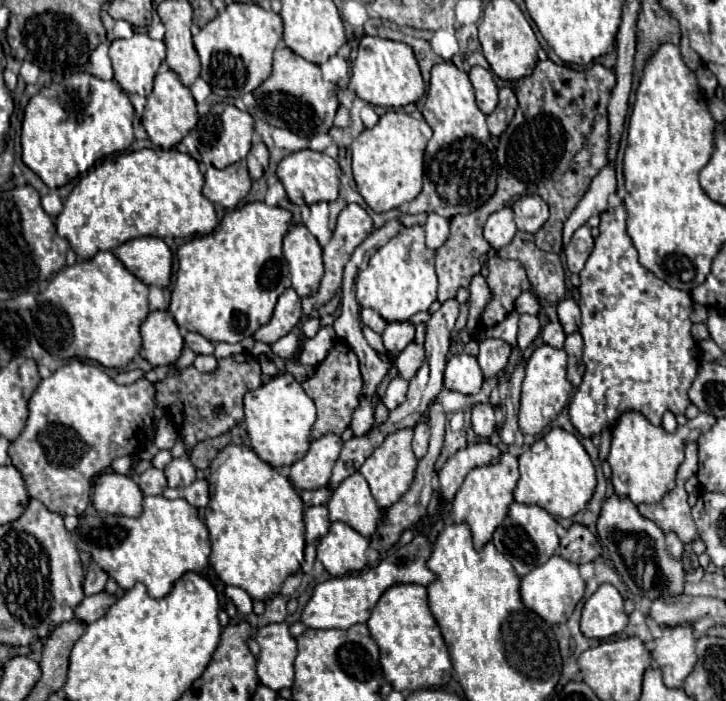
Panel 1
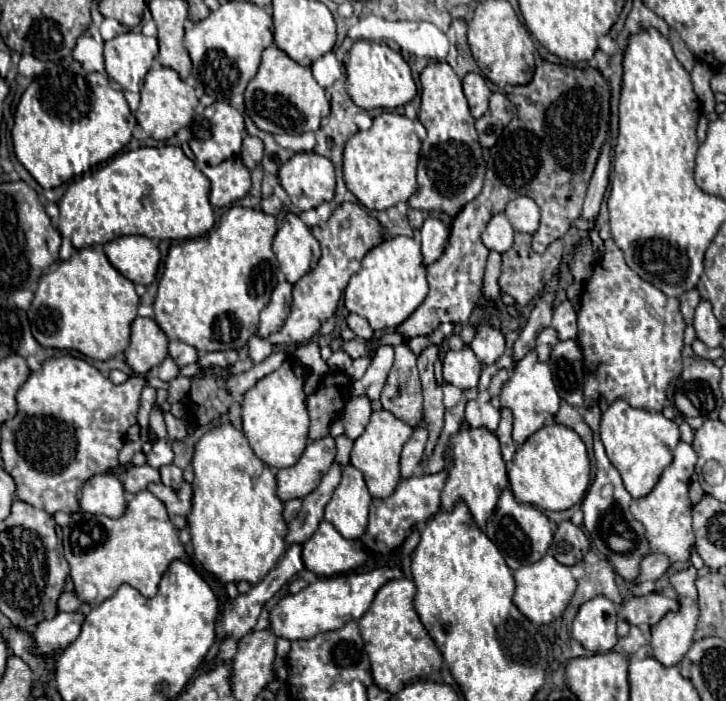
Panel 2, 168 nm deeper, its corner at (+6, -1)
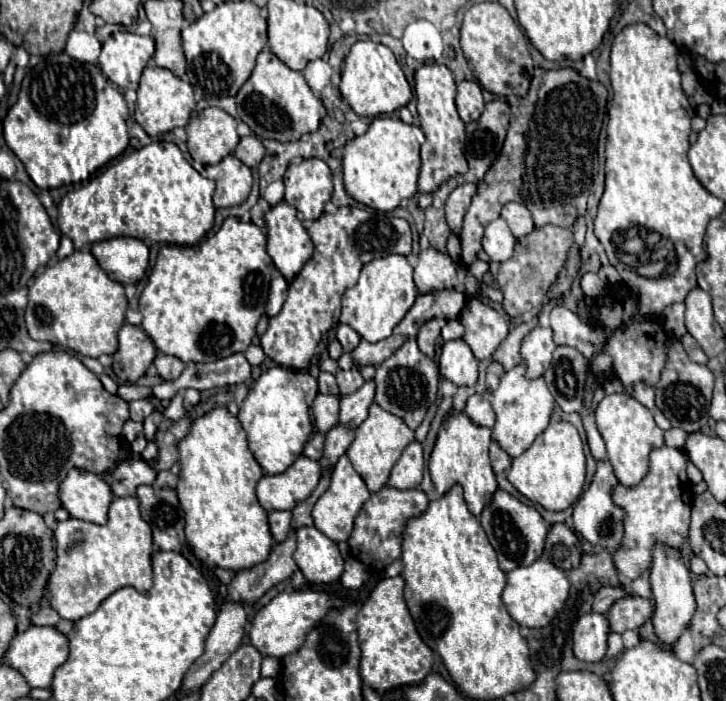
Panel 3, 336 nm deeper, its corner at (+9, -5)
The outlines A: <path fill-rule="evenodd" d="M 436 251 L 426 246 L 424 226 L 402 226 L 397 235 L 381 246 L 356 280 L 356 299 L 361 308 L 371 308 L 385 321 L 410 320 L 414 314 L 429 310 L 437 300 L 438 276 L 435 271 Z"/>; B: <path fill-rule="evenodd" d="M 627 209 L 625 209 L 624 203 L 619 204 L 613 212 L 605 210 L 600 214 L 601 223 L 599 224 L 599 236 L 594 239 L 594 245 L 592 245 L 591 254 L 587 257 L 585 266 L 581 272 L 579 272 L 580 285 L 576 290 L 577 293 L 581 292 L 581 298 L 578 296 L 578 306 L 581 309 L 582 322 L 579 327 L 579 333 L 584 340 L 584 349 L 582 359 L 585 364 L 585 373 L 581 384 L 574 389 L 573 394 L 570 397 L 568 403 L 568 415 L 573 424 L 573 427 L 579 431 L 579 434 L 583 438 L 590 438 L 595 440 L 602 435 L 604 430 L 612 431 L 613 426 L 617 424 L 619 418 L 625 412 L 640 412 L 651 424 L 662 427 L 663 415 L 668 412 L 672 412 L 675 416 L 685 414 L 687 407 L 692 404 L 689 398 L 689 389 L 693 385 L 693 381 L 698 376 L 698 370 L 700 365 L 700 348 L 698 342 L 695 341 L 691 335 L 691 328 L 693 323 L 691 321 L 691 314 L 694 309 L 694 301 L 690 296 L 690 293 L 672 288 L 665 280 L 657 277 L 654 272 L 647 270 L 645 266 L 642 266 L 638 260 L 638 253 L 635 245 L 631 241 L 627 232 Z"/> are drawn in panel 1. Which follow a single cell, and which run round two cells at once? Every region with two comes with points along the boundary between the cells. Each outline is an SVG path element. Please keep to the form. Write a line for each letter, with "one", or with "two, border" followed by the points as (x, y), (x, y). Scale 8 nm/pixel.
A: one
B: one

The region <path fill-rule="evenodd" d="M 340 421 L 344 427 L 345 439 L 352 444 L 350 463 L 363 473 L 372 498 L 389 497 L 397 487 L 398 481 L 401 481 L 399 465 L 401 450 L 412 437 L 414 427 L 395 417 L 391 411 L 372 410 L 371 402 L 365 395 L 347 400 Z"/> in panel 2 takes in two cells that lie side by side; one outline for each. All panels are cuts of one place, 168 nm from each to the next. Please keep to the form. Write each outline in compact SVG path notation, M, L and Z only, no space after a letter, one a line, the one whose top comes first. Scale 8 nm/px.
M365 395L347 400L340 416L347 441L351 442L362 435L370 421L371 413L371 402Z
M385 409L372 410L370 421L362 435L351 441L350 463L363 473L365 483L372 498L387 498L393 493L400 475L400 455L403 445L409 441L414 432L414 427L401 421Z

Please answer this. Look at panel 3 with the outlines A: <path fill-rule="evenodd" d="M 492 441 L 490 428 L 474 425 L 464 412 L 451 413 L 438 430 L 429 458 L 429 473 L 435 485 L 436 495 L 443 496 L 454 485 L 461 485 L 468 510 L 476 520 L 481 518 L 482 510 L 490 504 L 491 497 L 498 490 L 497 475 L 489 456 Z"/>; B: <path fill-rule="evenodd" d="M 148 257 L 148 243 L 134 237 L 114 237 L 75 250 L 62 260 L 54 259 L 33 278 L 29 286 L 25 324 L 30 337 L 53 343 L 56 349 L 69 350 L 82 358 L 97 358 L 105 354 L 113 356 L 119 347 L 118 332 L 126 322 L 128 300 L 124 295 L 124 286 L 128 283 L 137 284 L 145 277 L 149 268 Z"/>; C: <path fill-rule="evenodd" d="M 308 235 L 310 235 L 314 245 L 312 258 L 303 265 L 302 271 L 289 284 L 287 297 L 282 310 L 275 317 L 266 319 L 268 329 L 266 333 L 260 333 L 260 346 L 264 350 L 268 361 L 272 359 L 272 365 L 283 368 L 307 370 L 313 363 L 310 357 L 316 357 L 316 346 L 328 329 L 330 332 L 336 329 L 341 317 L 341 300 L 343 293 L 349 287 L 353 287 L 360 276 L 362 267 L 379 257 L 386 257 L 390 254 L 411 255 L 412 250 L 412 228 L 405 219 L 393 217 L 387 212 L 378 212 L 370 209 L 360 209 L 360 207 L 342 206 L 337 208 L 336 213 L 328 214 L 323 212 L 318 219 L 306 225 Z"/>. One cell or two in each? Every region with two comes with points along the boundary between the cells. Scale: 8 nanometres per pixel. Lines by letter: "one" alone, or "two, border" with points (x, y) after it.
A: one
B: two, border (90, 247), (91, 254), (99, 266), (113, 280), (117, 280), (123, 286)
C: one

